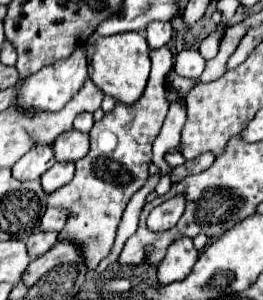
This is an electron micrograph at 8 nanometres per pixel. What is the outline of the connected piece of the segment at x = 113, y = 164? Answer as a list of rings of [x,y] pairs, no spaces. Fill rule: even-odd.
[[[162,46],[162,48],[150,50],[150,58],[152,58],[152,70],[150,70],[150,78],[148,78],[144,94],[134,104],[118,102],[112,112],[108,112],[102,120],[94,122],[94,126],[89,132],[90,152],[86,154],[84,160],[78,160],[75,163],[75,174],[72,182],[48,195],[48,207],[68,210],[68,220],[66,220],[66,226],[62,228],[62,232],[58,234],[58,240],[68,240],[80,248],[80,254],[82,254],[84,264],[86,264],[90,274],[112,252],[112,244],[114,244],[116,230],[118,230],[118,224],[122,220],[124,208],[126,208],[128,200],[148,180],[148,166],[152,162],[152,142],[158,136],[162,122],[164,122],[164,116],[166,116],[170,106],[166,100],[165,79],[174,65],[172,52],[166,46]],[[108,132],[114,136],[112,146],[108,146]]]

